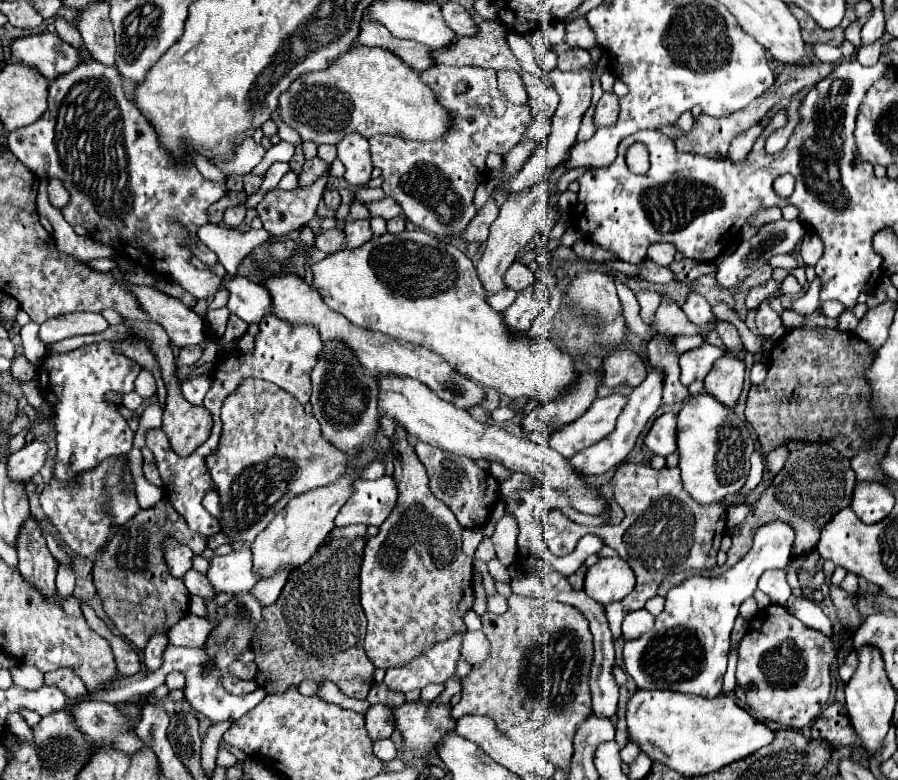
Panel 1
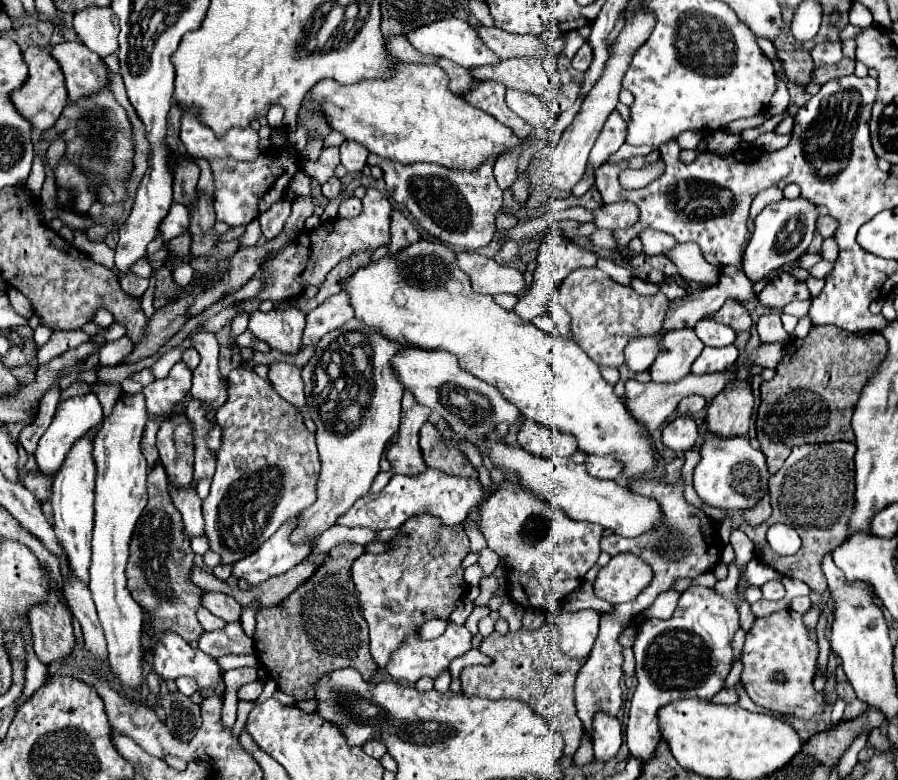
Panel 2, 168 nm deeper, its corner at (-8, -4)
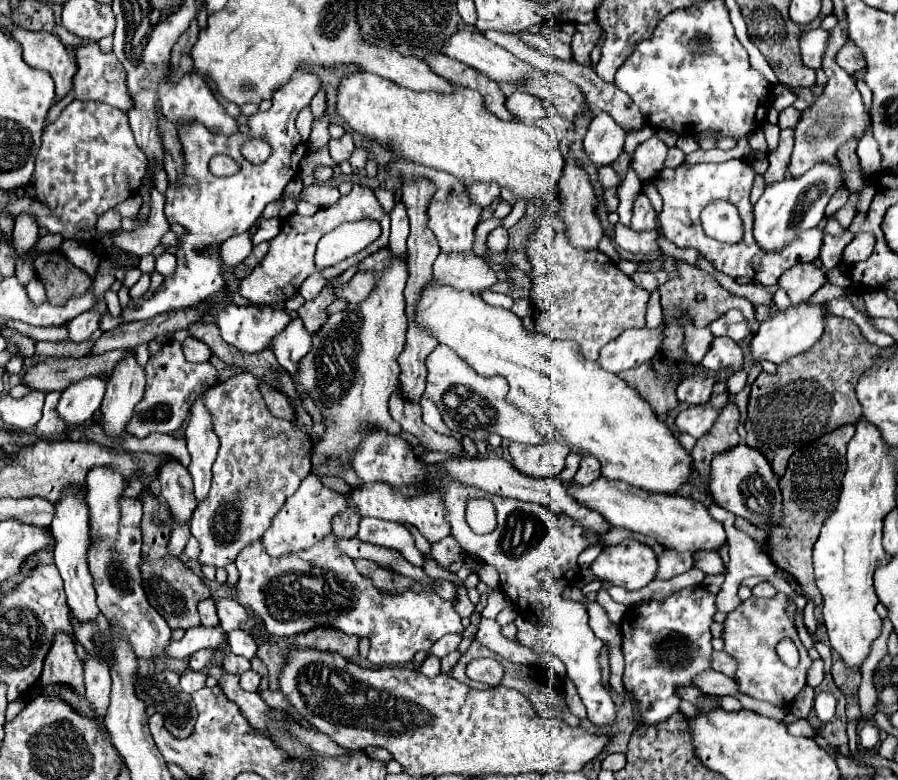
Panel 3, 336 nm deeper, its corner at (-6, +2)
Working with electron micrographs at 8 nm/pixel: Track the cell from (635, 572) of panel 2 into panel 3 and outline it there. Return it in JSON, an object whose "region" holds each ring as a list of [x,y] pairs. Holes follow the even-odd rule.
{"region":[[[623,540],[605,546],[591,564],[591,570],[599,580],[611,586],[639,590],[655,578],[657,556],[649,546],[637,540]]]}

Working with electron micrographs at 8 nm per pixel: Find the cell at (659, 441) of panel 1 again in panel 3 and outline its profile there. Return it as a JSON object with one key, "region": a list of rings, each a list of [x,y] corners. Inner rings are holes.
{"region":[[[701,404],[701,406],[689,406],[687,410],[681,410],[675,418],[675,428],[683,434],[691,434],[693,438],[701,438],[713,422],[717,420],[719,410],[715,410],[711,404]]]}

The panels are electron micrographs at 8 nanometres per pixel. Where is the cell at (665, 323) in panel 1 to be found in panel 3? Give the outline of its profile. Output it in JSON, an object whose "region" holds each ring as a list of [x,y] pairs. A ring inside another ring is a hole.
{"region":[[[547,226],[537,228],[529,234],[527,242],[527,258],[531,262],[531,302],[535,306],[533,320],[537,324],[537,332],[547,334],[553,340],[575,340],[581,346],[581,352],[589,360],[599,358],[599,350],[617,338],[625,328],[641,328],[645,326],[645,312],[649,304],[649,292],[639,288],[625,272],[621,272],[611,260],[599,250],[579,250],[567,244],[567,238],[561,232],[555,232]]]}

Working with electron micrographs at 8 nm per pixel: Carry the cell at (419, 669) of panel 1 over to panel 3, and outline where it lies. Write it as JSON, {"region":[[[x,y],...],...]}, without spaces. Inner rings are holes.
{"region":[[[329,534],[325,540],[315,544],[309,550],[297,552],[297,554],[287,554],[281,558],[269,556],[261,542],[257,540],[255,544],[249,544],[247,548],[241,550],[241,554],[235,560],[239,568],[239,604],[241,606],[251,606],[259,618],[263,618],[265,628],[269,634],[275,636],[291,636],[299,632],[307,632],[309,628],[317,626],[333,626],[345,634],[357,634],[359,632],[371,632],[371,652],[369,652],[369,662],[377,666],[405,666],[413,660],[417,652],[429,652],[433,644],[445,636],[445,634],[459,634],[463,632],[463,624],[459,614],[453,610],[453,604],[443,600],[437,594],[415,594],[411,590],[405,590],[401,596],[389,596],[381,594],[377,588],[373,588],[371,580],[361,576],[357,568],[353,566],[353,560],[339,552],[335,548],[335,536]]]}

